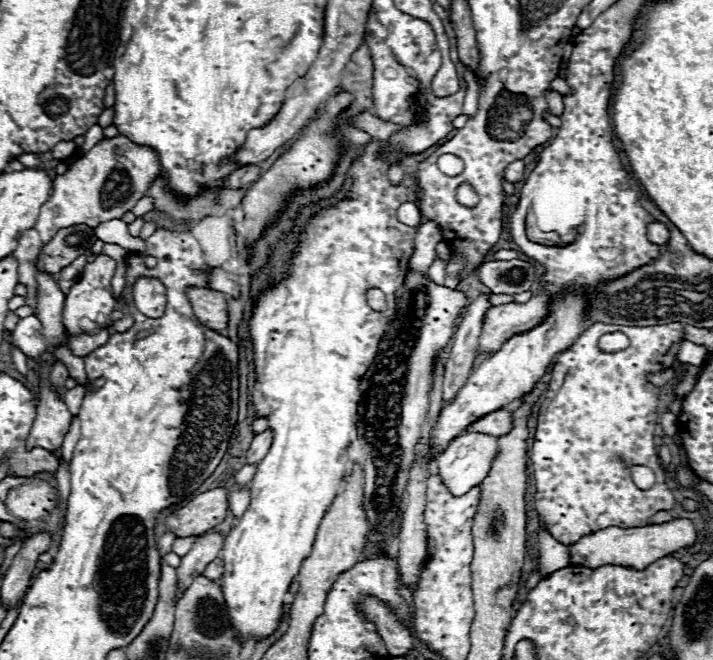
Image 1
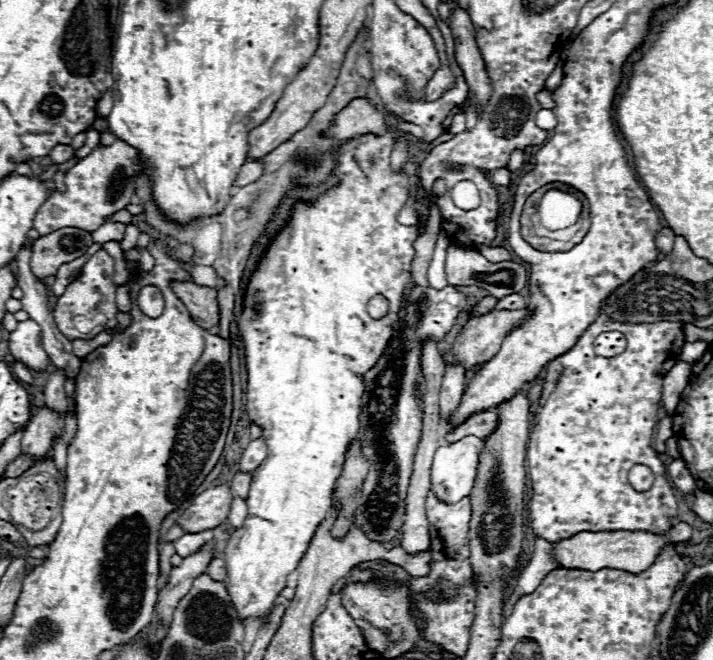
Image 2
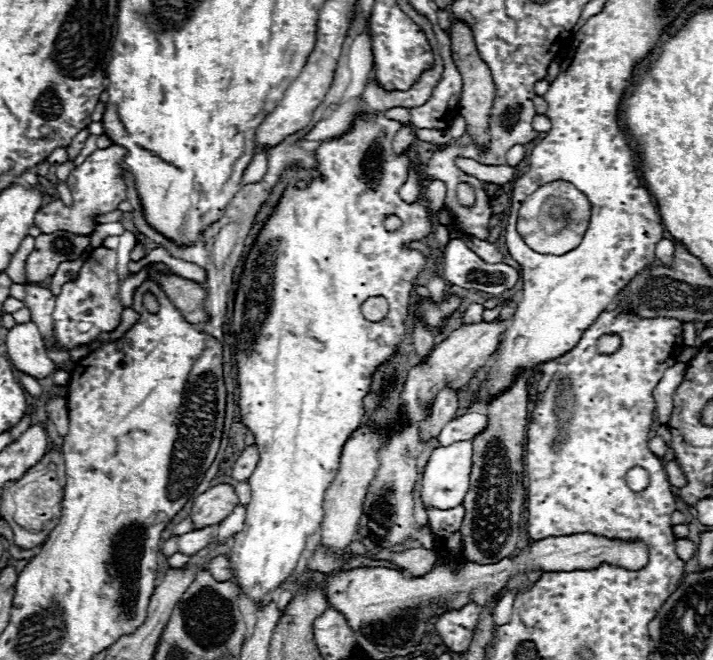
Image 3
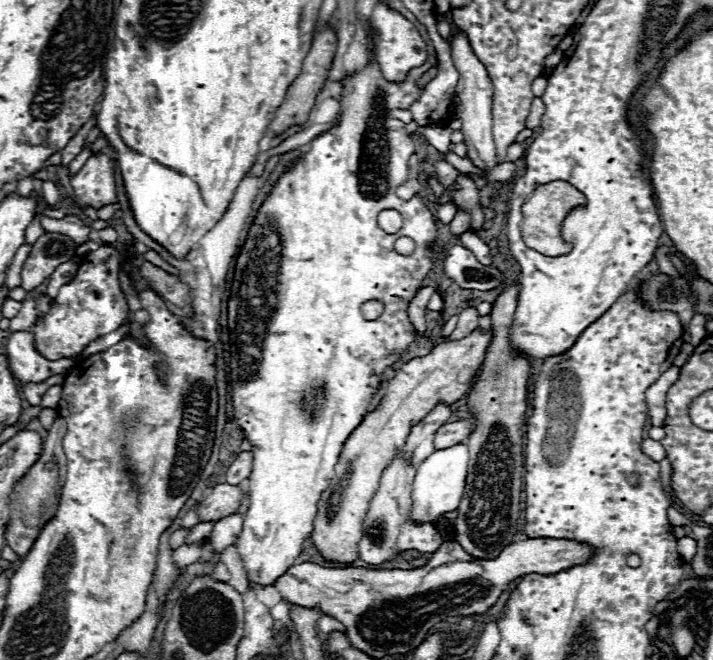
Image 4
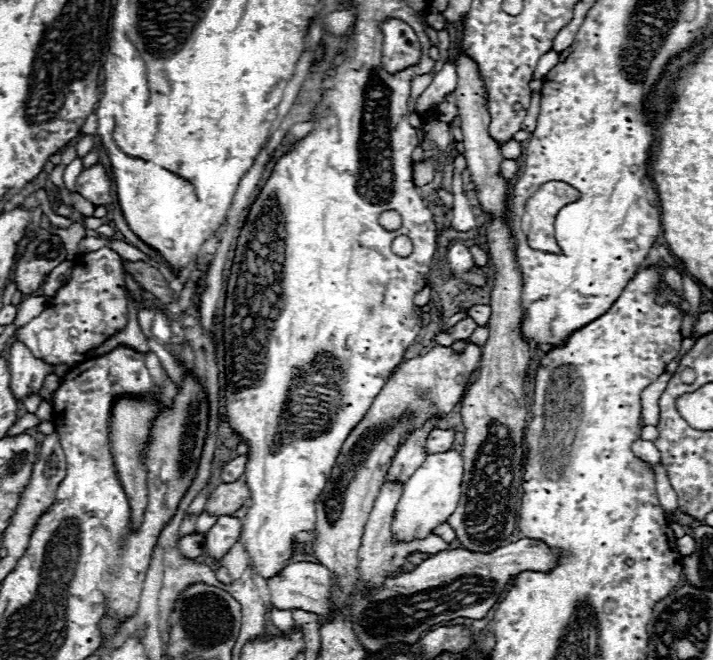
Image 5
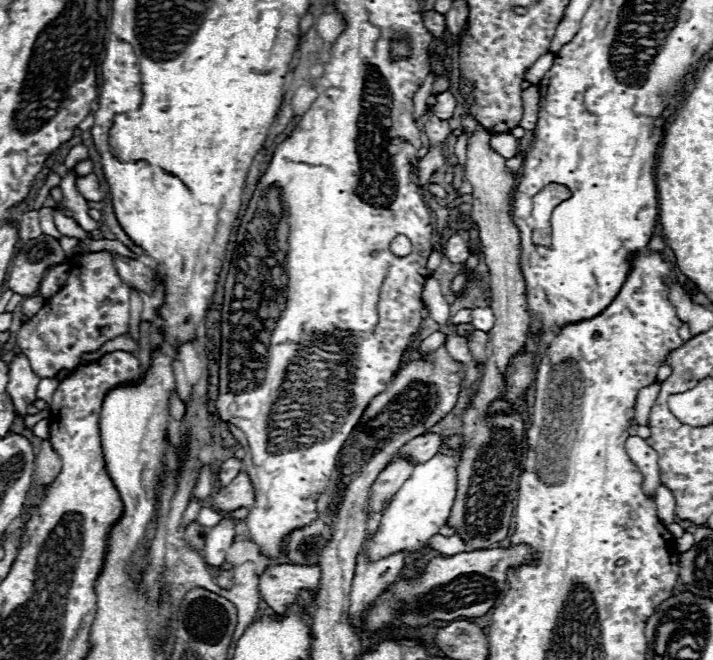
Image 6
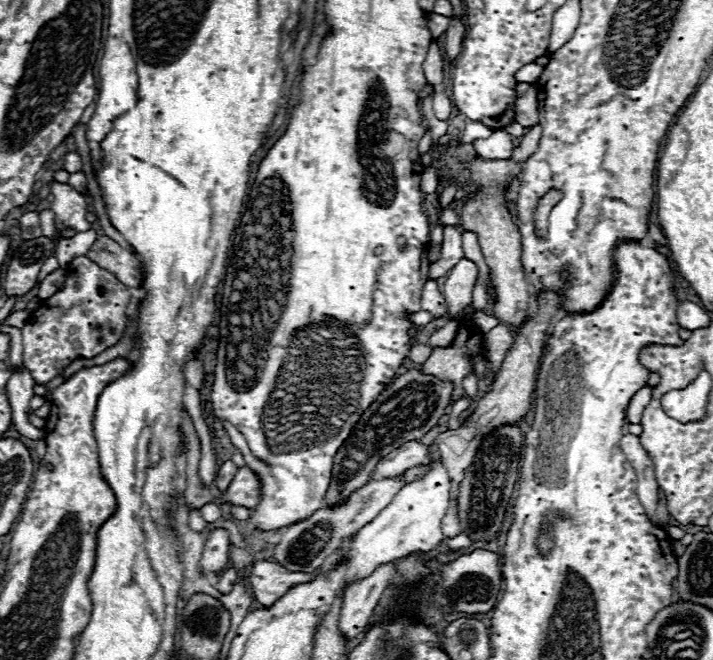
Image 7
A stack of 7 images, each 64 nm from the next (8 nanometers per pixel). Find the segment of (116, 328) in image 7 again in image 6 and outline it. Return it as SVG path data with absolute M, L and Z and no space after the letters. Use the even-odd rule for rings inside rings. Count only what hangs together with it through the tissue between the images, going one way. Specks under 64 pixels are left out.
M110 252L82 254L78 266L70 270L66 286L46 300L44 308L20 326L16 342L28 356L40 378L52 378L60 370L72 370L82 354L98 350L104 342L128 330L128 286L116 272Z

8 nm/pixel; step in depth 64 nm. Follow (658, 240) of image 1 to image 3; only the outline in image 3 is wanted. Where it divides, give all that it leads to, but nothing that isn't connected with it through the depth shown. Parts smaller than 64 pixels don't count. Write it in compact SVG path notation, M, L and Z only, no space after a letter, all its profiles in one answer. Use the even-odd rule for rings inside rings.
M662 238L662 240L658 242L658 246L656 246L656 258L658 258L662 264L670 266L670 264L672 264L672 254L674 254L674 242L672 242L670 238Z

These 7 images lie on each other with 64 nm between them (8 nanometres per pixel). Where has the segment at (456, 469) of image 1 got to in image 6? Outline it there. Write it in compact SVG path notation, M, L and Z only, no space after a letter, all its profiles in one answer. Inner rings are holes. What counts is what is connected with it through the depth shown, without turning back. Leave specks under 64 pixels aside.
M436 454L424 464L418 464L412 472L412 476L404 482L404 486L398 490L390 506L386 508L382 516L382 526L376 538L370 542L368 552L372 560L378 560L382 556L394 554L394 552L414 552L422 550L424 544L440 532L440 528L446 524L452 504L456 500L458 490L458 476L456 476L456 460L454 456Z

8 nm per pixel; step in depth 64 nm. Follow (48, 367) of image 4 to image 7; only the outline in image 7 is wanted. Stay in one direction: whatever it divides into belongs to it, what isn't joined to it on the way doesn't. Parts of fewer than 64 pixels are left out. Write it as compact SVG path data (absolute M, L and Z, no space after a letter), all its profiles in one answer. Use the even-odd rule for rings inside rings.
M28 368L22 370L12 370L12 376L8 380L8 400L12 406L12 424L16 426L16 430L24 436L24 438L32 438L32 440L40 440L44 438L44 432L34 428L28 420L30 416L30 400L34 398L34 378L28 372Z

